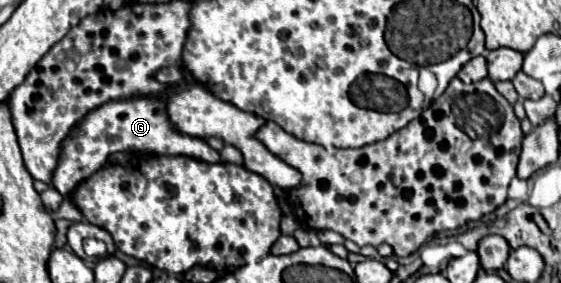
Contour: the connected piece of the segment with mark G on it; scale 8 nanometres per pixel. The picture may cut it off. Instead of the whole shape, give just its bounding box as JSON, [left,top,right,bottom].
[52,99,220,197]

